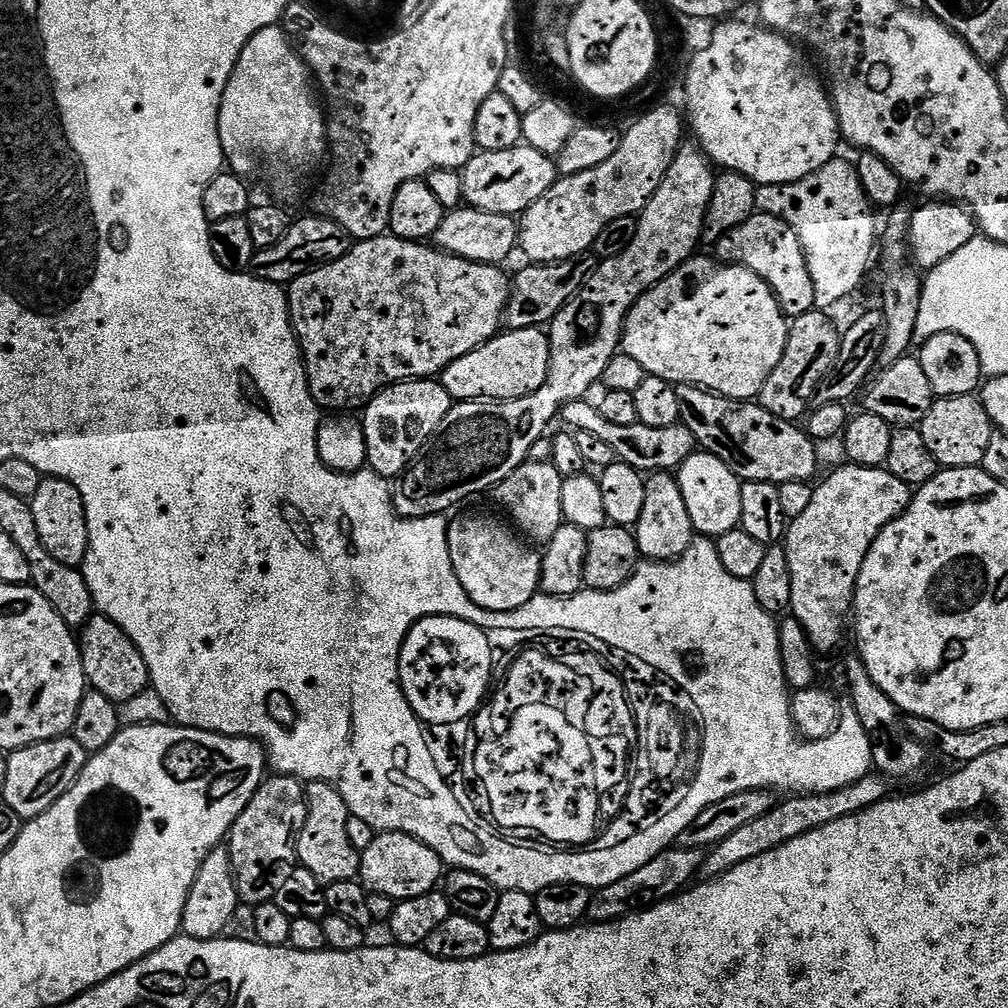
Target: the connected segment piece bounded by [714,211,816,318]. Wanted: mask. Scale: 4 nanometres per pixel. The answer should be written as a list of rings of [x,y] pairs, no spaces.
[[[757,211],[755,216],[742,222],[742,226],[734,226],[734,230],[716,241],[714,256],[722,264],[737,264],[758,274],[776,296],[785,316],[795,318],[816,308],[814,278],[810,278],[802,242],[798,242],[798,234],[794,234],[792,227],[777,216]]]

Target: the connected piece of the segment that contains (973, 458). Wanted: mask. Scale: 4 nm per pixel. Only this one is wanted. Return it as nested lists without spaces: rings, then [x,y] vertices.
[[[979,395],[941,396],[933,399],[926,418],[919,425],[926,450],[934,454],[937,465],[945,468],[978,468],[986,458],[986,446],[994,431],[991,418],[986,414]]]

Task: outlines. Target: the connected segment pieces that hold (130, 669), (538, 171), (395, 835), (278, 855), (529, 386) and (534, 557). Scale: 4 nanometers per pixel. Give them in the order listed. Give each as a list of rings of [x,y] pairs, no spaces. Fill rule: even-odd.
[[[99,614],[92,615],[78,636],[80,657],[84,667],[84,679],[91,691],[106,694],[117,706],[126,702],[126,698],[134,698],[134,694],[142,694],[149,687],[148,671],[142,654],[138,654],[138,646],[130,642],[130,638],[110,618]]]
[[[527,146],[493,152],[477,151],[472,161],[462,169],[464,199],[471,207],[494,214],[519,217],[527,208],[534,206],[546,190],[550,190],[558,176],[553,157]]]
[[[381,832],[374,838],[374,842],[370,842],[370,846],[366,846],[366,850],[360,853],[358,879],[369,893],[386,894],[399,902],[433,891],[441,883],[445,872],[446,865],[440,855],[430,850],[430,846],[426,846],[418,838],[401,832]]]
[[[269,775],[250,798],[226,837],[226,858],[233,863],[236,890],[243,903],[255,906],[275,901],[279,884],[297,867],[296,843],[307,813],[306,788],[295,776]]]
[[[543,327],[504,330],[485,342],[481,348],[450,362],[450,366],[443,370],[442,383],[456,402],[517,400],[543,389],[549,366],[548,332]]]
[[[460,516],[454,519],[448,525],[448,545],[450,546],[450,562],[454,566],[454,574],[458,574],[458,582],[462,582],[462,590],[466,590],[466,594],[473,598],[484,598],[480,596],[500,596],[499,611],[513,612],[522,606],[526,606],[526,602],[530,602],[530,598],[534,598],[540,592],[540,575],[542,574],[542,566],[540,565],[542,556],[539,551],[531,543],[525,542],[503,519],[495,520],[492,516]]]

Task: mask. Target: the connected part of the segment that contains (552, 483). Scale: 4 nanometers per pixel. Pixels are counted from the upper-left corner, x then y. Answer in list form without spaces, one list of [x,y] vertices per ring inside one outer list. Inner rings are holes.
[[[529,458],[522,466],[518,466],[518,470],[514,470],[514,474],[510,474],[510,478],[506,478],[491,489],[490,496],[496,499],[498,507],[508,511],[507,519],[515,525],[525,541],[536,546],[547,546],[554,538],[554,534],[558,534],[560,525],[564,523],[562,514],[564,482],[565,477],[558,474],[558,470],[551,462],[534,462]]]

